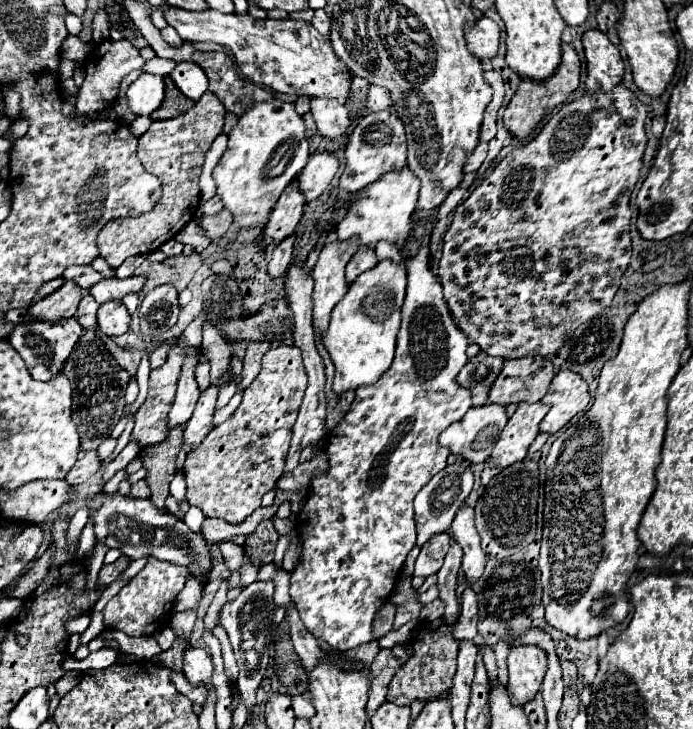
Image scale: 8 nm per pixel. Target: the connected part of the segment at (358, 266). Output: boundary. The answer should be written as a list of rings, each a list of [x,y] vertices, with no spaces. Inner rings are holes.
[[[365,249],[365,253],[355,253],[347,265],[347,283],[353,283],[357,275],[361,275],[363,271],[367,271],[375,265],[377,265],[375,249]]]

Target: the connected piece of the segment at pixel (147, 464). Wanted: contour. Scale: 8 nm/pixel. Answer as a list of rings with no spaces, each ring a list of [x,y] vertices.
[[[175,427],[173,431],[169,431],[169,435],[163,443],[143,449],[139,455],[143,461],[143,467],[149,471],[145,481],[151,487],[151,501],[157,509],[161,509],[165,513],[167,513],[165,499],[169,495],[169,483],[173,481],[173,477],[177,473],[175,459],[179,455],[181,445],[183,445],[183,429]]]

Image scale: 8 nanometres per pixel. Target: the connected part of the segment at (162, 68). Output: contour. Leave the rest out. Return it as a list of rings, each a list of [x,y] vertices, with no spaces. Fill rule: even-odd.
[[[153,57],[153,59],[149,59],[149,61],[145,63],[143,71],[147,71],[147,73],[157,73],[157,75],[169,75],[169,73],[173,71],[173,67],[175,67],[175,61],[171,61],[171,59]]]

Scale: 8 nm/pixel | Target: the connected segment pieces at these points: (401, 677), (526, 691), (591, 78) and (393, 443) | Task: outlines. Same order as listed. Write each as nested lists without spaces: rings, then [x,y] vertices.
[[[441,619],[431,621],[431,623],[421,623],[413,637],[411,649],[413,649],[413,655],[409,657],[405,667],[399,669],[399,673],[393,677],[389,685],[389,693],[387,693],[387,701],[399,707],[409,705],[415,699],[421,699],[427,703],[431,699],[443,697],[453,687],[453,673],[457,669],[455,661],[459,653],[459,643],[455,641],[451,627],[445,625]]]
[[[519,645],[509,651],[509,697],[513,705],[525,705],[539,693],[547,671],[547,655],[535,645]]]
[[[599,29],[587,31],[583,35],[583,47],[587,59],[585,89],[589,93],[609,93],[615,85],[623,81],[625,75],[625,63],[621,59],[619,49]]]
[[[421,221],[415,225],[415,237],[419,237],[423,241],[419,253],[415,257],[411,257],[409,261],[405,261],[407,265],[407,297],[401,309],[401,329],[397,335],[397,351],[395,351],[395,359],[393,365],[381,375],[381,381],[373,383],[373,385],[363,385],[361,389],[355,391],[355,399],[349,407],[349,411],[345,413],[345,417],[337,423],[337,427],[327,435],[327,443],[325,443],[325,453],[327,453],[327,461],[329,461],[329,469],[327,473],[323,473],[321,477],[315,477],[315,481],[309,487],[309,495],[307,495],[307,503],[303,505],[299,517],[297,517],[297,531],[301,537],[301,545],[303,545],[303,555],[301,555],[301,563],[295,567],[295,571],[291,573],[291,599],[295,601],[295,607],[299,611],[299,617],[303,621],[303,625],[313,633],[313,637],[327,641],[333,649],[337,651],[347,651],[353,647],[359,647],[361,643],[369,643],[371,641],[371,623],[375,617],[375,611],[389,599],[389,593],[393,591],[393,585],[399,577],[399,571],[409,555],[409,551],[415,547],[415,515],[413,515],[413,499],[415,495],[429,483],[429,479],[439,473],[441,469],[445,469],[447,465],[447,457],[449,457],[449,449],[439,445],[439,433],[443,429],[447,429],[451,423],[455,423],[457,419],[461,419],[467,409],[471,407],[471,393],[469,389],[461,387],[457,383],[457,373],[461,371],[461,367],[467,363],[467,343],[469,339],[461,333],[461,329],[457,329],[457,325],[453,323],[453,317],[449,313],[449,307],[443,299],[443,289],[437,281],[437,277],[431,273],[429,269],[429,237],[431,237],[431,225],[427,221]]]

